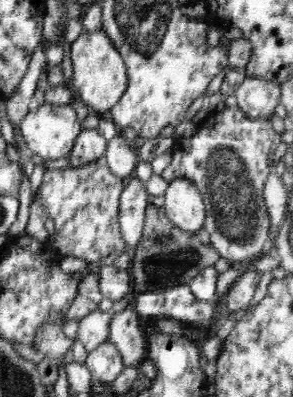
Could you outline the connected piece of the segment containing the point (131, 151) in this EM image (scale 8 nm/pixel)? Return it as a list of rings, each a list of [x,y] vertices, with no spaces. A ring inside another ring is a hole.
[[[118,134],[108,141],[104,153],[107,165],[115,177],[127,180],[133,176],[139,162],[139,154],[134,146]]]

